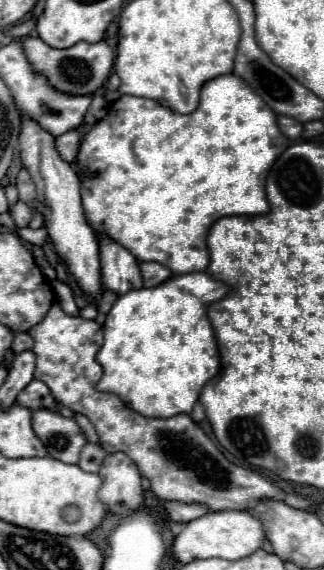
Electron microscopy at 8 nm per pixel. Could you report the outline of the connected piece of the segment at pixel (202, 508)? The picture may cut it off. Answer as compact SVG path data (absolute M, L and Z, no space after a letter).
M167 501L165 511L171 521L175 523L187 523L197 517L203 517L209 513L209 507L203 503L181 503L181 501Z

